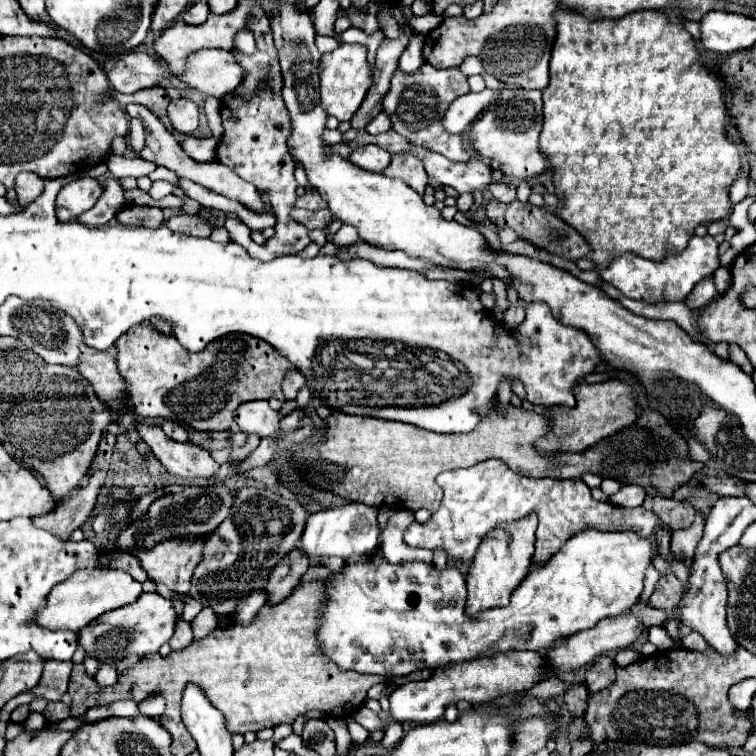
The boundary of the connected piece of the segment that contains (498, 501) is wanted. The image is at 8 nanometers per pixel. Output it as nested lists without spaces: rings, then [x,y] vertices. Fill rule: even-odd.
[[[491,458],[479,462],[471,468],[457,468],[449,472],[441,472],[437,484],[443,488],[443,504],[427,522],[411,522],[405,530],[405,542],[411,548],[445,548],[449,558],[471,562],[477,546],[483,542],[485,534],[493,530],[495,524],[507,520],[525,518],[531,512],[539,514],[537,542],[533,564],[545,564],[553,554],[561,550],[561,546],[585,528],[595,530],[629,530],[639,536],[651,536],[659,528],[659,518],[651,510],[639,508],[617,508],[609,502],[597,502],[591,496],[589,486],[583,480],[555,480],[555,478],[539,478],[531,480],[519,476],[509,470],[501,460]]]

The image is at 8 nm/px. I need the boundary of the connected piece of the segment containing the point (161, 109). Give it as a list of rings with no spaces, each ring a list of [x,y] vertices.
[[[155,86],[155,88],[147,88],[147,90],[137,90],[133,94],[117,94],[113,92],[111,94],[121,106],[127,106],[127,104],[143,104],[147,106],[155,116],[163,118],[167,114],[167,106],[169,106],[169,98],[165,94],[165,90],[161,86]]]

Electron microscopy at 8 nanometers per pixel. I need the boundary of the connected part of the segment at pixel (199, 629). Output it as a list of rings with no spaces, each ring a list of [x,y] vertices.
[[[203,608],[203,610],[195,616],[195,620],[191,622],[191,626],[193,626],[193,636],[195,636],[195,638],[205,638],[211,630],[215,630],[215,628],[219,626],[219,616],[217,616],[213,610]]]

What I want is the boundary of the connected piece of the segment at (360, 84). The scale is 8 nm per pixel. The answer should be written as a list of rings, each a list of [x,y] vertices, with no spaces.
[[[341,44],[333,52],[323,54],[319,64],[319,92],[323,110],[339,122],[349,122],[371,86],[371,70],[373,68],[367,62],[367,48],[361,44]]]

